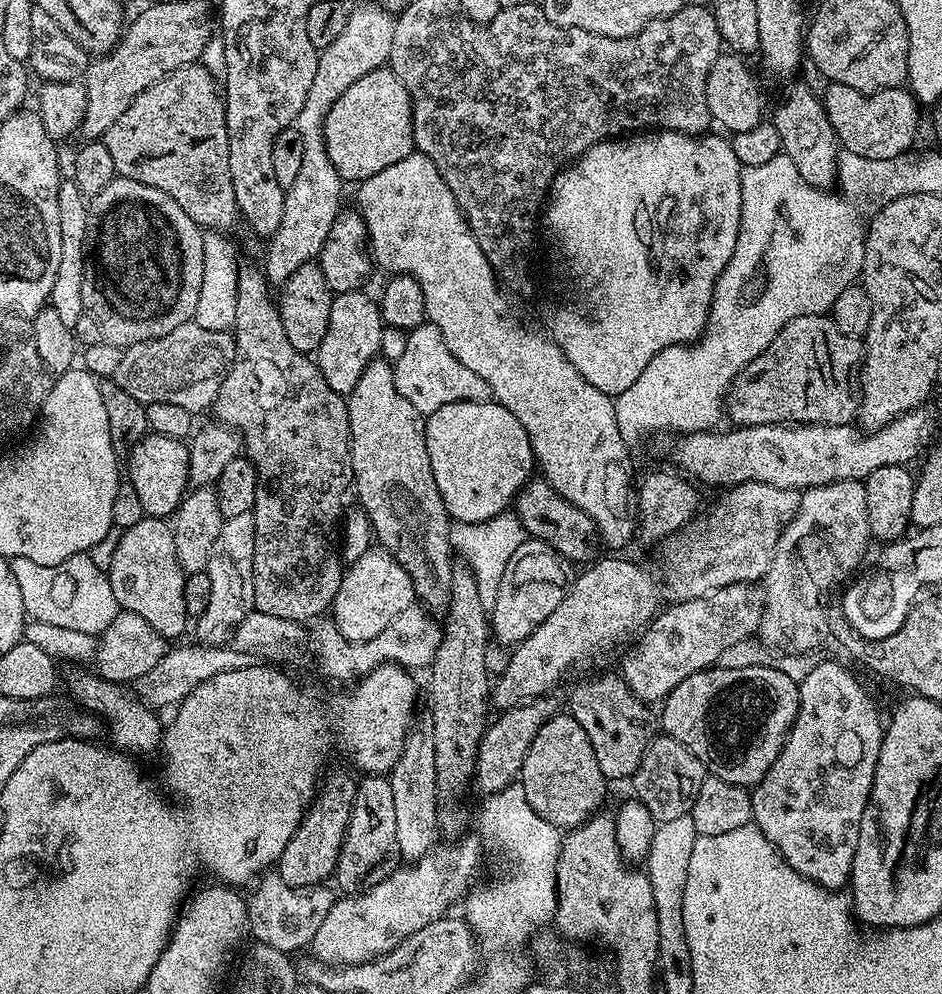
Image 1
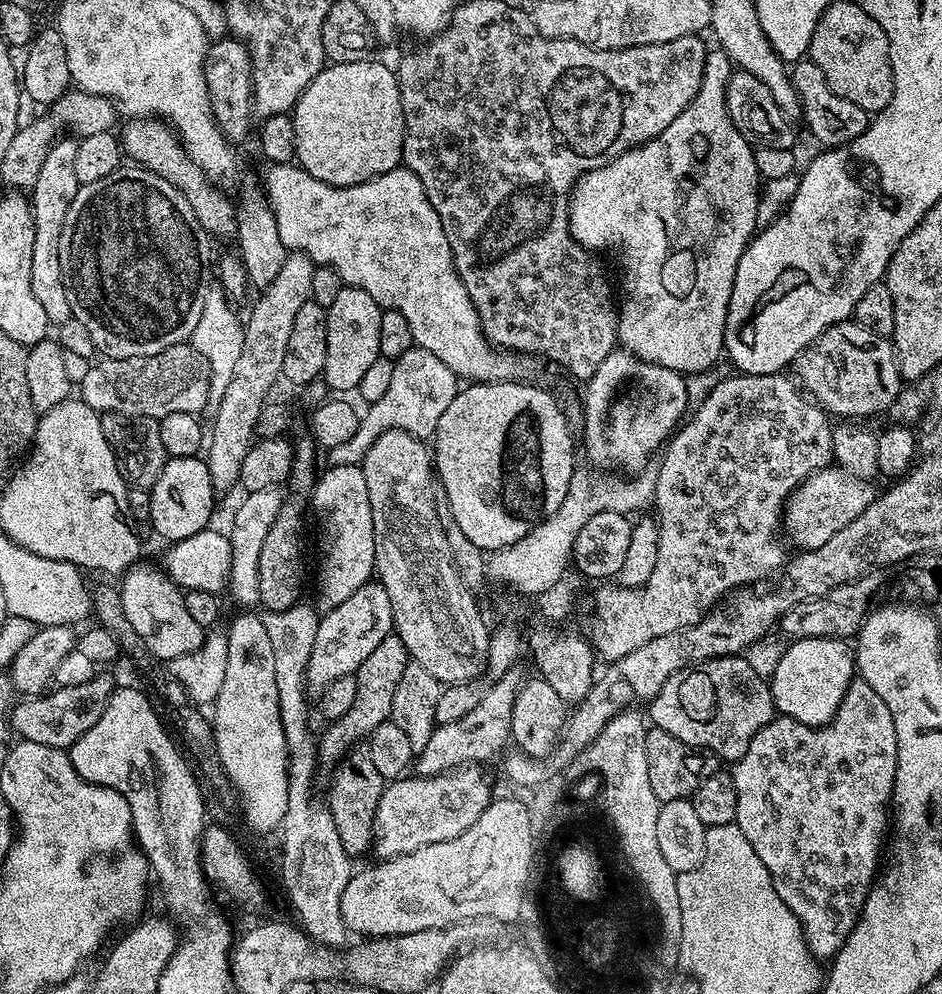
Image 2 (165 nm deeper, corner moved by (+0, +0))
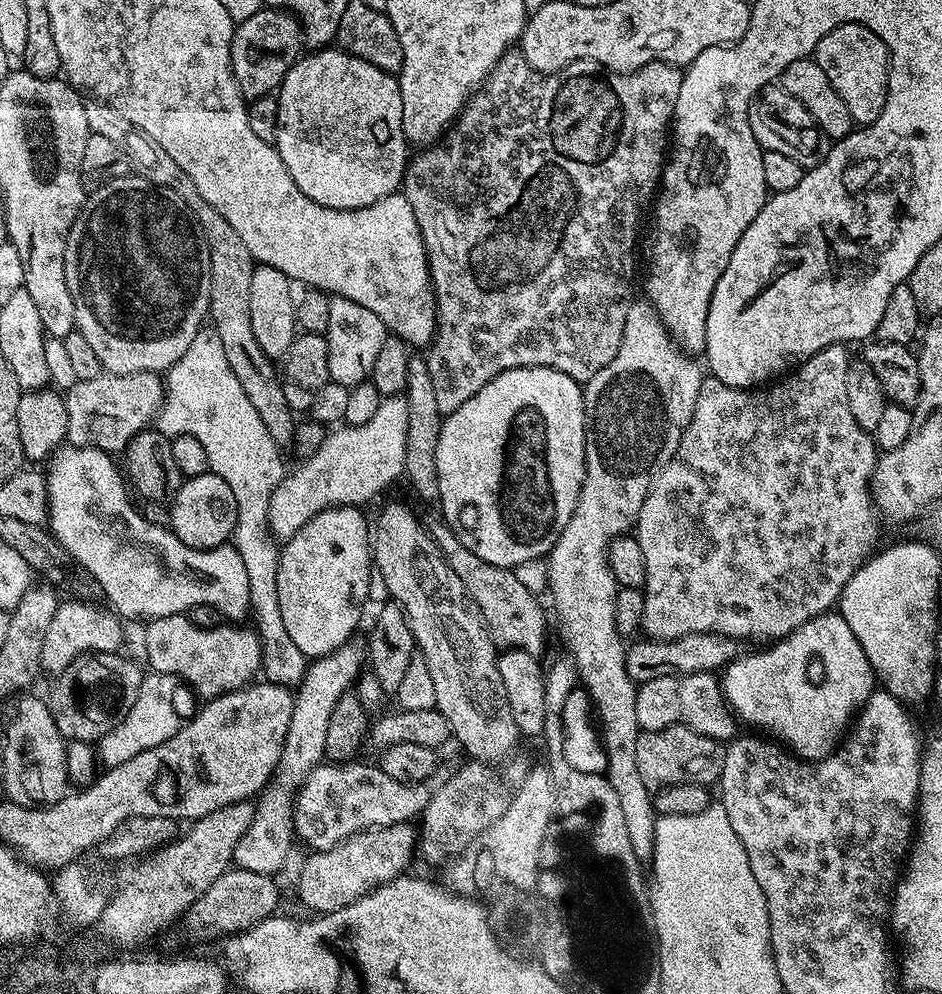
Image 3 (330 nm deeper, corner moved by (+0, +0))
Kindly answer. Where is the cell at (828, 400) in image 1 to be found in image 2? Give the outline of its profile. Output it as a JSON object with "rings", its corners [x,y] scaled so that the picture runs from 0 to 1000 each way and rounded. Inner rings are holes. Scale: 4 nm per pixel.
{"rings":[[[903,321],[881,328],[860,349],[851,352],[843,374],[855,395],[876,414],[884,420],[892,419],[887,421],[917,421],[913,419],[942,415],[958,393],[958,379],[946,341],[924,336],[919,328]]]}

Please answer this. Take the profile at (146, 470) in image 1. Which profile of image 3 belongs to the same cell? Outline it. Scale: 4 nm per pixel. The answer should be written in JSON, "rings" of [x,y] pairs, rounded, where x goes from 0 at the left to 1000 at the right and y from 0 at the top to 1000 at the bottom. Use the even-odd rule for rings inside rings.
{"rings":[[[223,473],[199,480],[180,505],[180,530],[185,538],[197,545],[197,549],[230,551],[232,547],[243,546],[252,521],[248,493],[244,493],[244,489]]]}

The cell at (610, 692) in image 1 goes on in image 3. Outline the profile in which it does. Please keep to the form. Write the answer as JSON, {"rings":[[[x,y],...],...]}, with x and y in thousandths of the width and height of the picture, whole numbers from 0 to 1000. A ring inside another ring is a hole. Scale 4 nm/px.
{"rings":[[[463,521],[456,527],[461,545],[467,550],[468,557],[473,561],[478,573],[486,577],[486,586],[497,596],[497,601],[510,615],[510,621],[522,640],[522,647],[528,653],[549,652],[558,654],[564,660],[572,661],[577,652],[577,643],[582,640],[582,624],[577,621],[577,612],[572,608],[570,597],[558,594],[554,586],[550,586],[547,574],[542,571],[530,571],[520,565],[512,565],[503,553],[495,553],[480,532],[470,522]]]}

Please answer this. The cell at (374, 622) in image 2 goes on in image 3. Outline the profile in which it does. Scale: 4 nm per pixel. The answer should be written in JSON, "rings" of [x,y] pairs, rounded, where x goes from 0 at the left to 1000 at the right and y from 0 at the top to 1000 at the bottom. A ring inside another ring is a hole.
{"rings":[[[375,642],[369,647],[359,650],[350,659],[332,663],[328,667],[327,673],[323,675],[323,682],[312,696],[314,702],[312,718],[308,720],[308,734],[304,734],[304,746],[299,751],[299,763],[295,767],[293,778],[290,779],[288,785],[286,785],[279,797],[275,798],[274,804],[271,806],[268,815],[268,826],[261,835],[261,839],[257,839],[257,843],[253,843],[253,847],[246,856],[246,869],[249,872],[257,875],[270,875],[270,879],[282,879],[292,882],[294,880],[293,876],[305,867],[306,860],[310,857],[310,845],[312,846],[310,815],[314,798],[317,797],[318,790],[323,788],[325,782],[335,774],[335,770],[345,764],[346,733],[350,730],[350,717],[355,714],[355,706],[359,706],[359,702],[365,696],[370,695],[389,668],[389,652],[383,645],[381,648],[380,644]]]}

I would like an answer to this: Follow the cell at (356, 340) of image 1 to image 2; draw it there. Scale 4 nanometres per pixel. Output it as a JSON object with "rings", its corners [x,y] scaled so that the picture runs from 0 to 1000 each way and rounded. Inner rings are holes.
{"rings":[[[363,288],[347,312],[346,368],[342,381],[354,395],[369,396],[380,390],[389,372],[404,358],[401,332],[406,332],[406,311],[389,292]]]}

